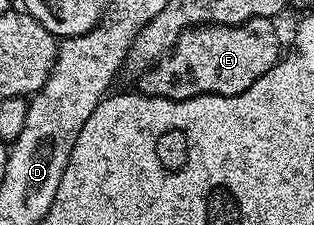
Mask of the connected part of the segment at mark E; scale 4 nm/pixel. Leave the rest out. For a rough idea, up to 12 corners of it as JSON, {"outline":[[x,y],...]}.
{"outline":[[270,17],[197,25],[142,74],[152,97],[232,97],[279,62]]}

